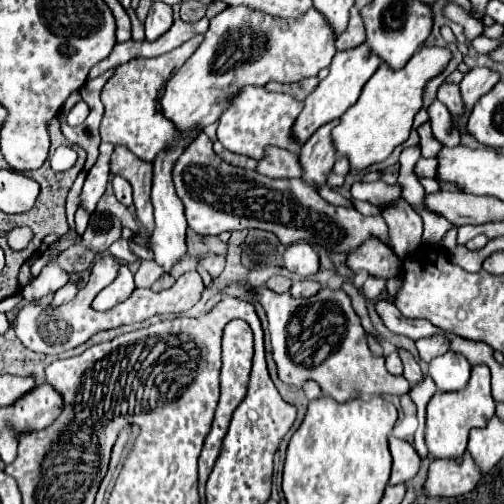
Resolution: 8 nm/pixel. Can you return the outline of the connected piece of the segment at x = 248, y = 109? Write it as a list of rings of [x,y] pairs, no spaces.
[[[246,85],[230,99],[228,107],[222,111],[222,117],[218,119],[218,129],[216,129],[218,141],[228,151],[252,157],[256,161],[264,157],[264,149],[268,145],[300,155],[300,143],[294,139],[292,125],[300,115],[302,107],[304,107],[302,101],[294,99],[288,93],[270,93],[264,87]]]

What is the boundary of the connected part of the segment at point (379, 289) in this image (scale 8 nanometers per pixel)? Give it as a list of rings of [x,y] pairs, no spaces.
[[[369,276],[363,287],[361,287],[361,293],[368,299],[374,299],[385,291],[385,288],[385,280]]]

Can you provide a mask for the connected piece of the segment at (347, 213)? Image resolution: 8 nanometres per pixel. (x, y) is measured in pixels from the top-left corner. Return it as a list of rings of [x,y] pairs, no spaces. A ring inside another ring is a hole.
[[[200,133],[176,161],[174,185],[186,207],[188,227],[198,235],[264,229],[272,231],[284,245],[316,239],[330,253],[350,253],[372,237],[390,245],[388,225],[382,215],[366,217],[356,209],[330,205],[302,179],[270,179],[256,171],[232,167],[214,153],[206,133]]]

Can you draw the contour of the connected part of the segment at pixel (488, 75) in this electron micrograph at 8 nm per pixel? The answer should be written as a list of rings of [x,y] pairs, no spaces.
[[[474,67],[468,75],[464,75],[462,83],[460,83],[460,91],[462,91],[462,99],[466,105],[466,117],[462,117],[462,121],[454,121],[454,127],[458,129],[460,125],[464,125],[464,121],[468,119],[472,107],[476,105],[476,101],[488,93],[496,83],[500,81],[498,71],[492,71],[488,67]]]

